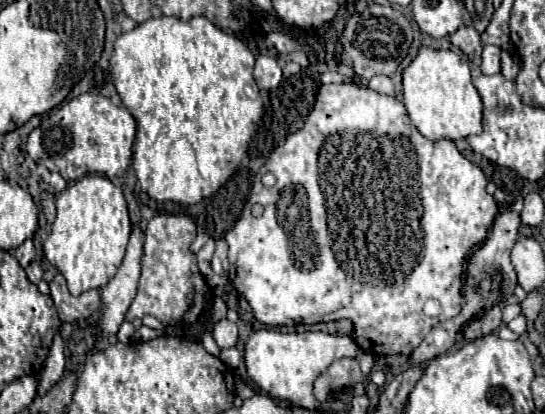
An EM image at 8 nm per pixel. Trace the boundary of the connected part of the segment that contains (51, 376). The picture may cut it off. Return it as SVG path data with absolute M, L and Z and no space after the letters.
M55 332L55 338L53 338L53 344L49 348L49 358L45 360L45 366L41 370L41 382L39 382L39 390L37 394L45 394L45 390L49 390L55 382L61 380L63 372L65 372L65 354L63 354L65 346L63 346L63 340L61 340L61 334Z

